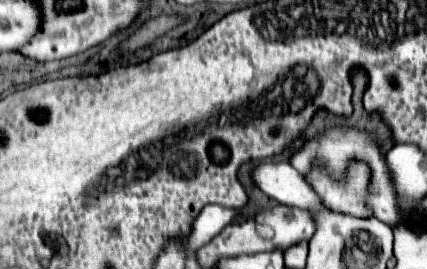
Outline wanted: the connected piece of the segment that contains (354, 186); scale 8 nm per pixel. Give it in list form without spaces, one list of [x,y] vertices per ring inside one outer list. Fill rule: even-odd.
[[[351,164],[351,174],[347,174],[345,184],[331,182],[323,172],[311,172],[307,180],[311,180],[315,192],[323,198],[323,202],[337,212],[349,212],[353,216],[371,216],[371,212],[365,208],[365,194],[367,194],[367,182],[369,172],[365,164]]]

